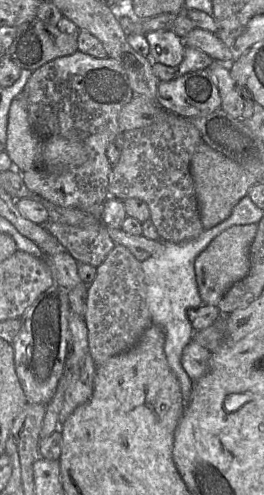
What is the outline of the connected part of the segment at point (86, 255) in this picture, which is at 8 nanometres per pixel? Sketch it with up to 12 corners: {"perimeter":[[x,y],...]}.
{"perimeter":[[101,213],[81,228],[45,228],[79,264],[98,267],[115,247]]}

